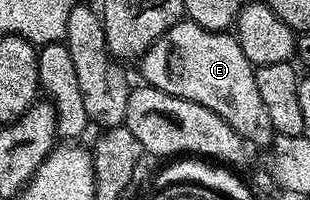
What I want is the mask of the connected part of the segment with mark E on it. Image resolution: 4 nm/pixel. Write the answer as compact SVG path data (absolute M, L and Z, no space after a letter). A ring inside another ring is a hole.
M179 20L172 31L161 36L138 61L143 83L166 94L198 102L206 110L214 110L245 141L271 145L274 140L270 114L258 95L256 68L242 54L235 35L227 31L211 32L193 20Z

